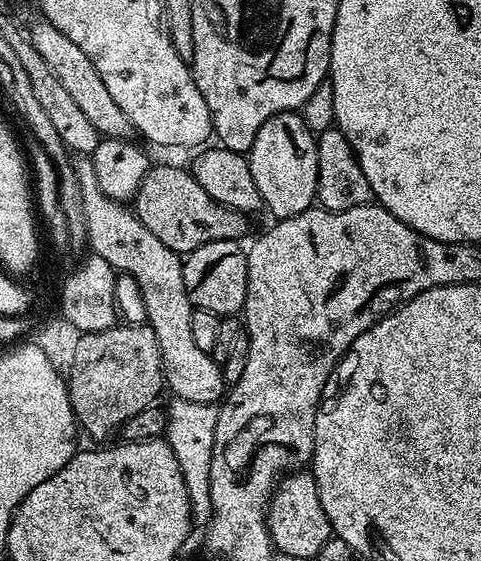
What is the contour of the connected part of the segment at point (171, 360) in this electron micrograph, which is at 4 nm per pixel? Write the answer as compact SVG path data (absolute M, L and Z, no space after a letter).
M90 161L78 163L77 173L83 193L83 215L87 225L86 245L90 253L109 260L116 272L126 272L137 280L141 296L145 296L146 325L157 336L157 348L163 361L163 381L176 399L193 401L197 404L215 404L224 397L225 383L220 363L201 352L189 329L192 305L185 292L183 258L174 254L126 205L120 204L103 191Z

